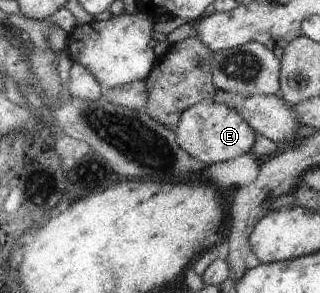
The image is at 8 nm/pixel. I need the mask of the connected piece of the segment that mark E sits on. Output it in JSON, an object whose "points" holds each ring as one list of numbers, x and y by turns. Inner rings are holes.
{"points":[[208,99,189,107,175,129,179,144,198,161,213,164,225,162,253,151,258,133,245,117,224,102]]}

